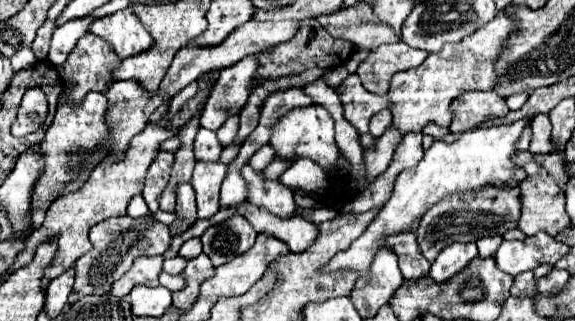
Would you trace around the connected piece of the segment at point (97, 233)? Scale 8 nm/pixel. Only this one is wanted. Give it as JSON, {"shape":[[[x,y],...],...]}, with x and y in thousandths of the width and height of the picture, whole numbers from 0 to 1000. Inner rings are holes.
{"shape":[[[202,673],[167,698],[157,717],[157,754],[163,760],[163,773],[143,804],[136,804],[132,816],[132,879],[118,928],[118,947],[153,916],[184,916],[191,891],[230,829],[233,804],[285,791],[299,760],[299,729],[292,704],[271,692],[264,673],[250,673],[250,679]]]}

